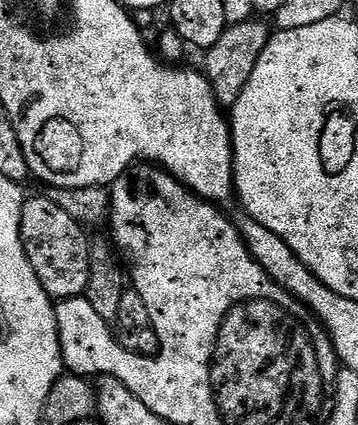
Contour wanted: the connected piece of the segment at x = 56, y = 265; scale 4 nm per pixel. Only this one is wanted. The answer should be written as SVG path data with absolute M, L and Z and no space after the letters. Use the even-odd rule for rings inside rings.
M47 195L29 196L25 200L20 220L22 247L26 251L26 259L30 259L30 267L34 267L34 275L38 275L48 296L57 302L68 301L72 297L84 297L88 292L90 237L84 233L87 233L85 226L74 223L74 219L70 219L70 215L66 215L66 211L62 211L62 207L58 207L58 203L51 201Z

